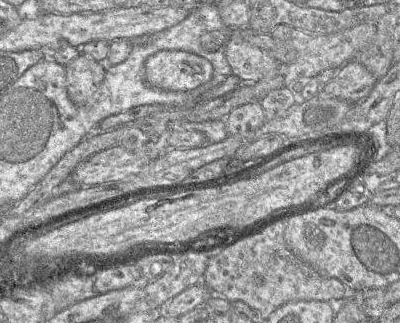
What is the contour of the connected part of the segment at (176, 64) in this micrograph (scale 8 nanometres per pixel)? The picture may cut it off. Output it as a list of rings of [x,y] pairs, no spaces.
[[[161,50],[144,64],[145,81],[169,91],[189,91],[208,82],[214,75],[212,64],[196,54],[180,50]]]

